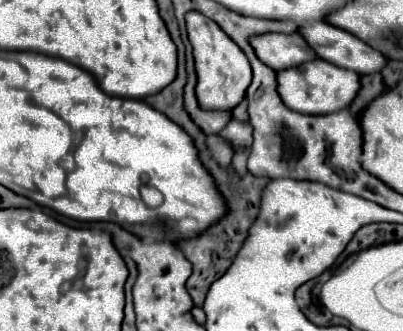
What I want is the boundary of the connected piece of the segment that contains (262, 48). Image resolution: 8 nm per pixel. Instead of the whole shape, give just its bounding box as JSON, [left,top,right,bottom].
[250,33,316,71]

